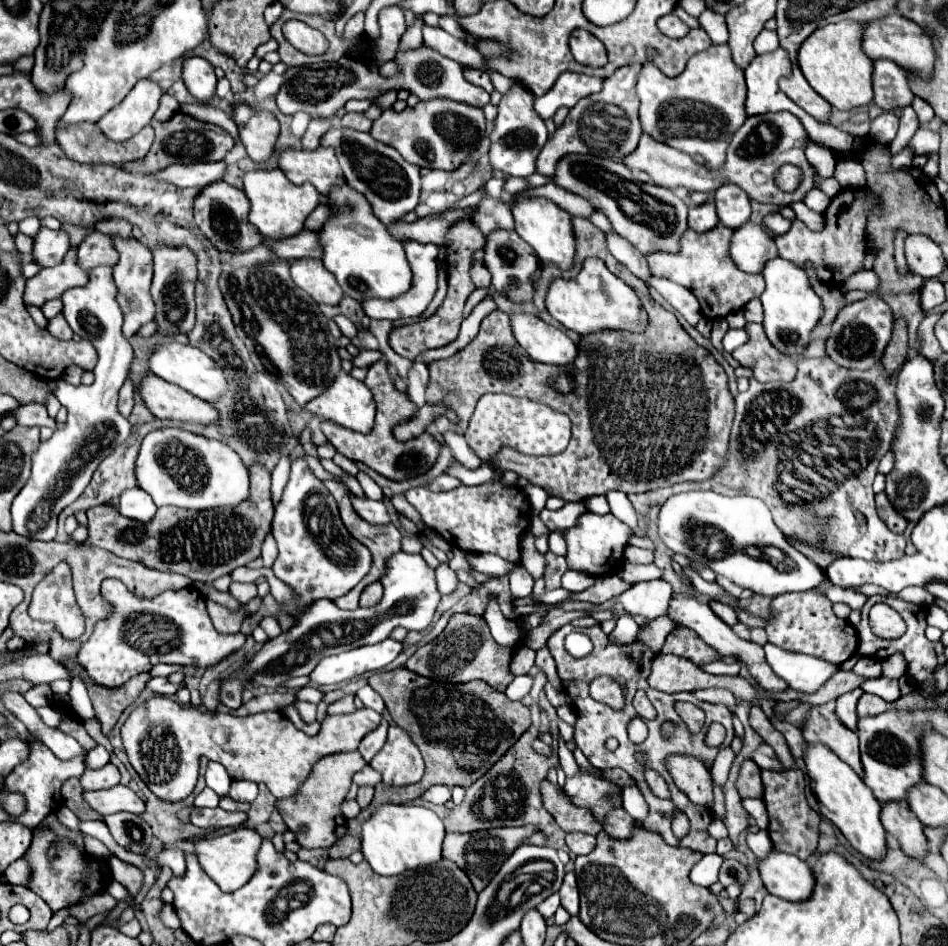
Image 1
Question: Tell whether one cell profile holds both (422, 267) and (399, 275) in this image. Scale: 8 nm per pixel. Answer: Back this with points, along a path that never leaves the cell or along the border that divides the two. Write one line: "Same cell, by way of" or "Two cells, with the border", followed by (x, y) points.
Two cells, with the border (362, 303), (362, 301), (370, 299), (396, 300), (409, 292), (414, 276), (405, 254), (404, 243)

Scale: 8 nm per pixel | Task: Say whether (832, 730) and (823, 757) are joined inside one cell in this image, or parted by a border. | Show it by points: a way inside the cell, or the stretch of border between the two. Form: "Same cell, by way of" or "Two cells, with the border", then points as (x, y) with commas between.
Two cells, with the border (808, 743), (822, 744), (830, 748), (831, 752), (834, 752), (863, 779)

